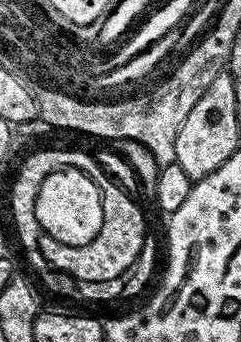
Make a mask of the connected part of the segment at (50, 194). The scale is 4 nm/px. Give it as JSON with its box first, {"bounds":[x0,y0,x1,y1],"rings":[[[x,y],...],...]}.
{"bounds":[35,167,102,245],"rings":[[[71,167],[54,171],[40,185],[35,213],[41,230],[64,245],[88,245],[102,228],[102,194],[89,174]]]}

